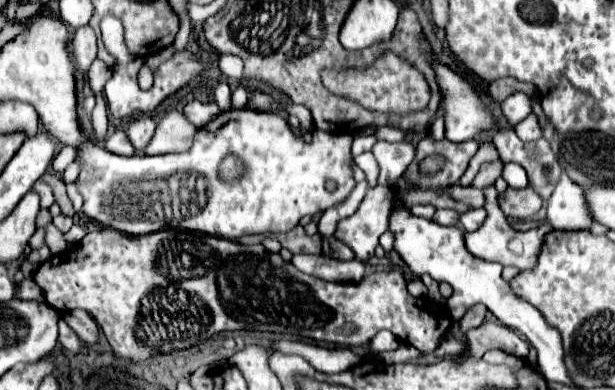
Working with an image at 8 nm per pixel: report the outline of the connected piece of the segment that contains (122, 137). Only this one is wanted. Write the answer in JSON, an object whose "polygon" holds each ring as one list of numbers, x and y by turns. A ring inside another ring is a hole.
{"polygon":[[114,130,104,144,106,150,110,150,112,154,120,154,120,156,134,156,134,146,130,144,128,136,124,134,124,130]]}

